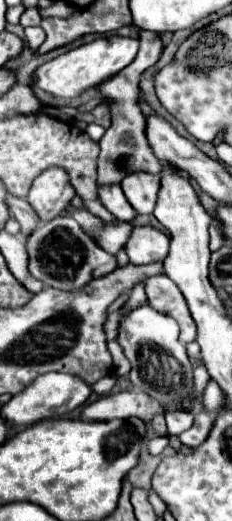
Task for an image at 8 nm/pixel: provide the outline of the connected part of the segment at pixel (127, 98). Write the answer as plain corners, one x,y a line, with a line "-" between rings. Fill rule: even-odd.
138,30
140,50
136,54
136,60
124,68
124,72
118,72
108,80
108,84
100,84
100,94
108,98
112,106
112,126
106,130
106,134
100,140
100,156
98,156
98,186
112,186
120,184
124,176
132,172
150,172
158,174
162,170
160,160
154,156
148,138
146,138
146,118
138,108
138,82
146,68
154,66
162,52
162,42
158,34
148,30

